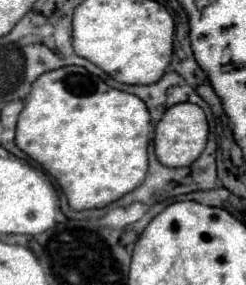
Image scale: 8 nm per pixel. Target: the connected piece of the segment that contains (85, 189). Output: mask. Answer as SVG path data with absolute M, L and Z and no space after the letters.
M64 66L34 80L30 96L24 100L24 110L18 116L16 146L56 178L72 210L102 208L142 184L148 170L150 126L150 114L138 96L106 86L82 66Z

